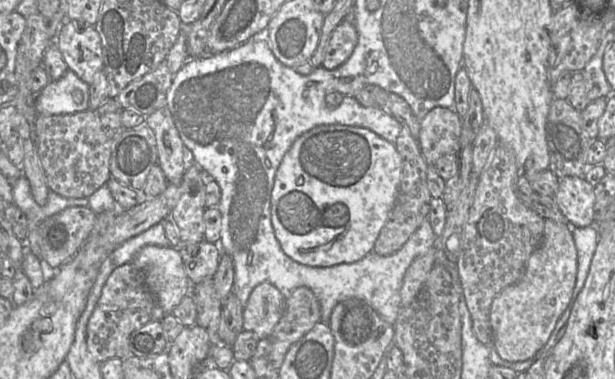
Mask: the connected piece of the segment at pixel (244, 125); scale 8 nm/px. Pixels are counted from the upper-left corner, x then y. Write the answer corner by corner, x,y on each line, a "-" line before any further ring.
181,23
181,31
178,35
176,42
173,44
172,48
167,54
166,58
169,60
169,69
173,74
173,81
167,93
166,107
169,109
172,115
173,121
178,130
179,136
183,141
183,144
192,152
195,160
208,173
210,173
213,176
214,180
218,183
221,190
221,199
217,206
222,216
219,247
222,253
230,255
233,260
234,281
233,281
232,293
238,298
241,305
243,307
246,305
252,290
257,285
263,282
269,282
273,284
281,292
281,294
285,299
291,295
294,289
301,286
305,286
312,290
317,300
319,301
320,313
321,313
320,321
323,323
328,324
333,308
339,302
346,300
348,298
358,298
368,303
384,321
393,325
400,310
403,308
401,305
400,290
407,269
416,258
425,255
432,247
435,247
436,245
437,236
433,232
428,218
425,218
422,221
421,225
417,228
417,230
410,236
407,242
398,251
396,251
391,255
380,256
375,252
370,252
364,258
354,263
338,264
330,267
310,267
294,261
283,252
274,234
274,230
271,223
270,209
271,209
271,192
274,186
274,180
277,169
281,164
281,161
286,152
290,149
295,140
302,134
308,132
312,128
319,125
358,126
362,128
367,128
372,132
376,133
381,138
387,140
390,143
395,144
397,137
402,130
401,124
393,116
391,116
388,111
381,109
379,107
364,107
360,105
353,96
344,96
342,102
337,107
329,108
326,105
325,96
328,93
331,93
331,90
317,89
317,87
313,85
313,82
309,81
311,80
311,77
313,79
314,71
309,75
301,75
297,73
295,69
287,67
283,65
281,62
279,62
277,58
274,56
272,50
270,49
267,29
263,30
259,34
254,35
247,42
235,47
234,49
214,54
210,57
189,58
187,52
187,36
184,32
182,32
182,23

